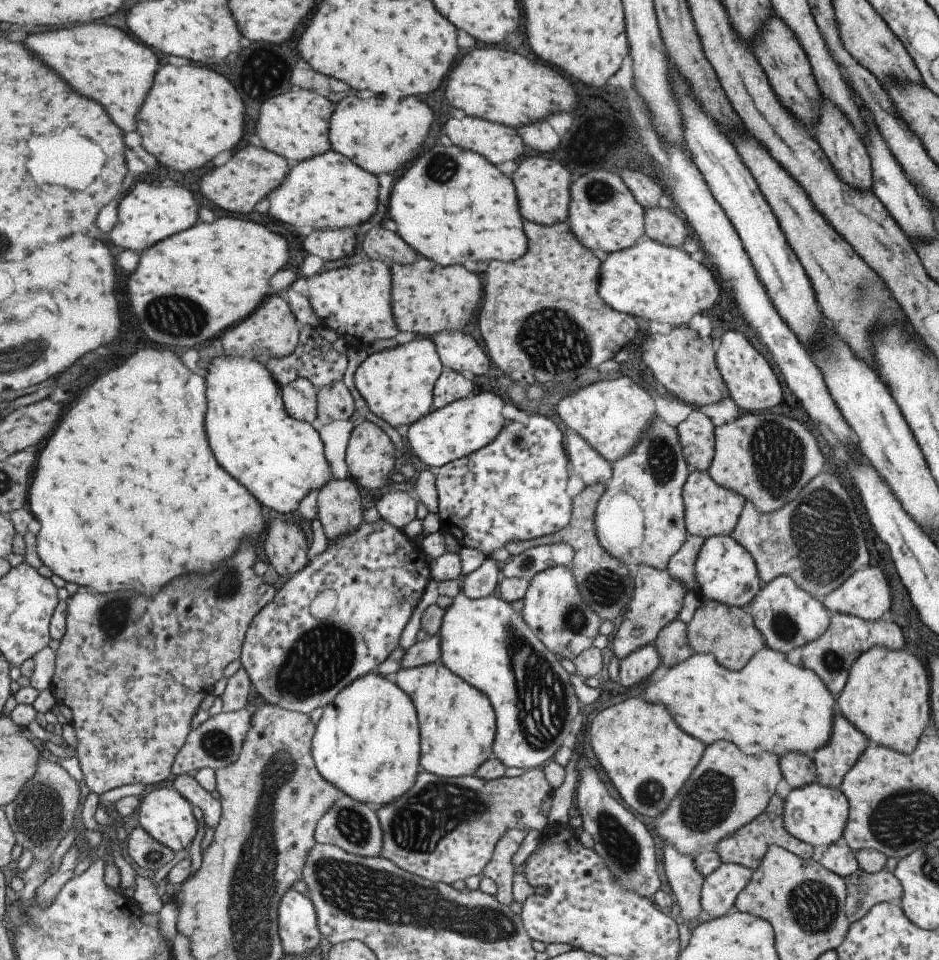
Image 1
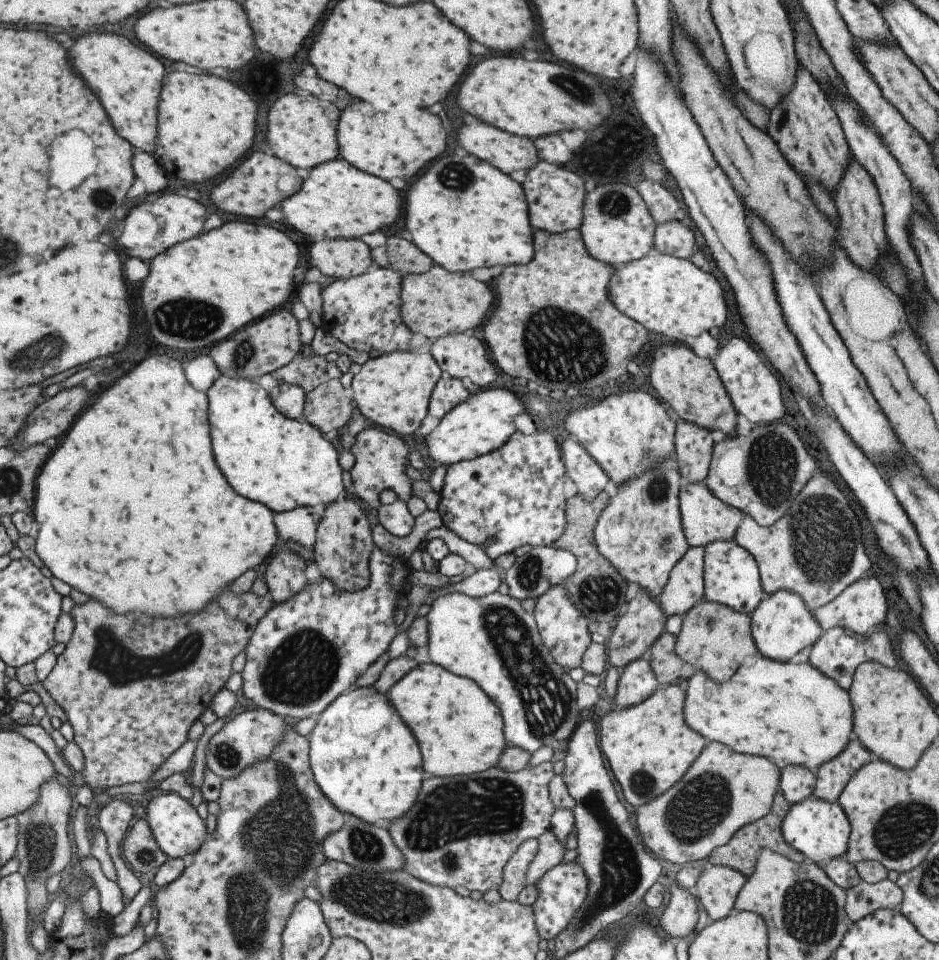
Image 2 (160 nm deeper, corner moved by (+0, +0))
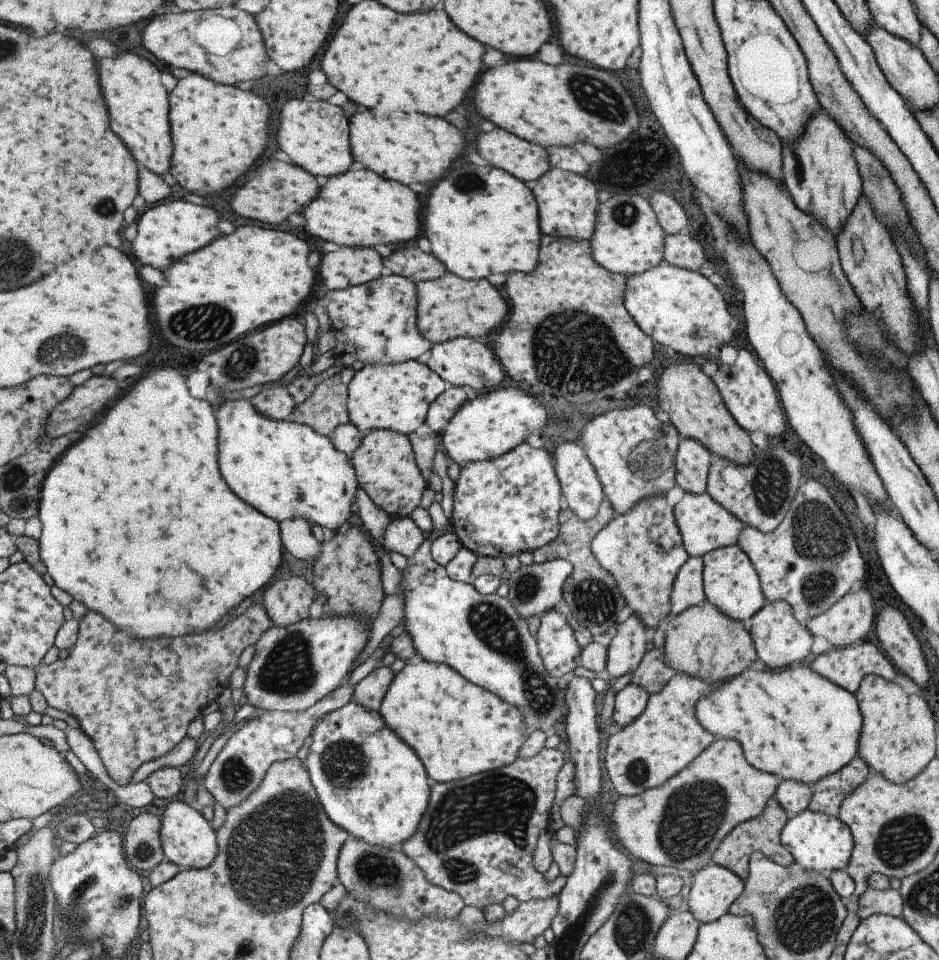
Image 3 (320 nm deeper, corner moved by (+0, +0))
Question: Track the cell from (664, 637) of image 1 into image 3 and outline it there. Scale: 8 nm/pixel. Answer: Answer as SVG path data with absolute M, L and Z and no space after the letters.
M651 649L645 651L637 668L630 674L627 684L642 687L650 695L661 690L674 674L675 671L663 662L662 650Z

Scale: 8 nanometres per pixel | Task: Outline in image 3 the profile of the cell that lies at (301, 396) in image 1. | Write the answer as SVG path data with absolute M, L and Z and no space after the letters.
M283 387L261 390L248 401L257 414L276 421L284 421L295 406L291 395Z

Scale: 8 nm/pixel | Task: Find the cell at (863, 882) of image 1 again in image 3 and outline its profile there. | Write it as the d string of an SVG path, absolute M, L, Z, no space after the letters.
M868 886L857 900L857 916L862 920L872 914L891 915L899 917L902 911L903 899L898 890L875 890Z

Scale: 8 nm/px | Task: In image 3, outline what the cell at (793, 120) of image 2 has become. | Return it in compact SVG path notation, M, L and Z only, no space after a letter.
M819 110L806 123L799 140L781 148L783 156L783 186L787 186L793 204L821 222L833 236L840 233L848 215L861 196L861 179L851 145L843 130L824 111Z

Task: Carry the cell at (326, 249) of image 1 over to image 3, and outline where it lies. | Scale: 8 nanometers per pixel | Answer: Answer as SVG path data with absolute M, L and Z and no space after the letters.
M339 246L334 251L321 252L319 278L331 291L362 285L381 277L381 259L371 247Z

